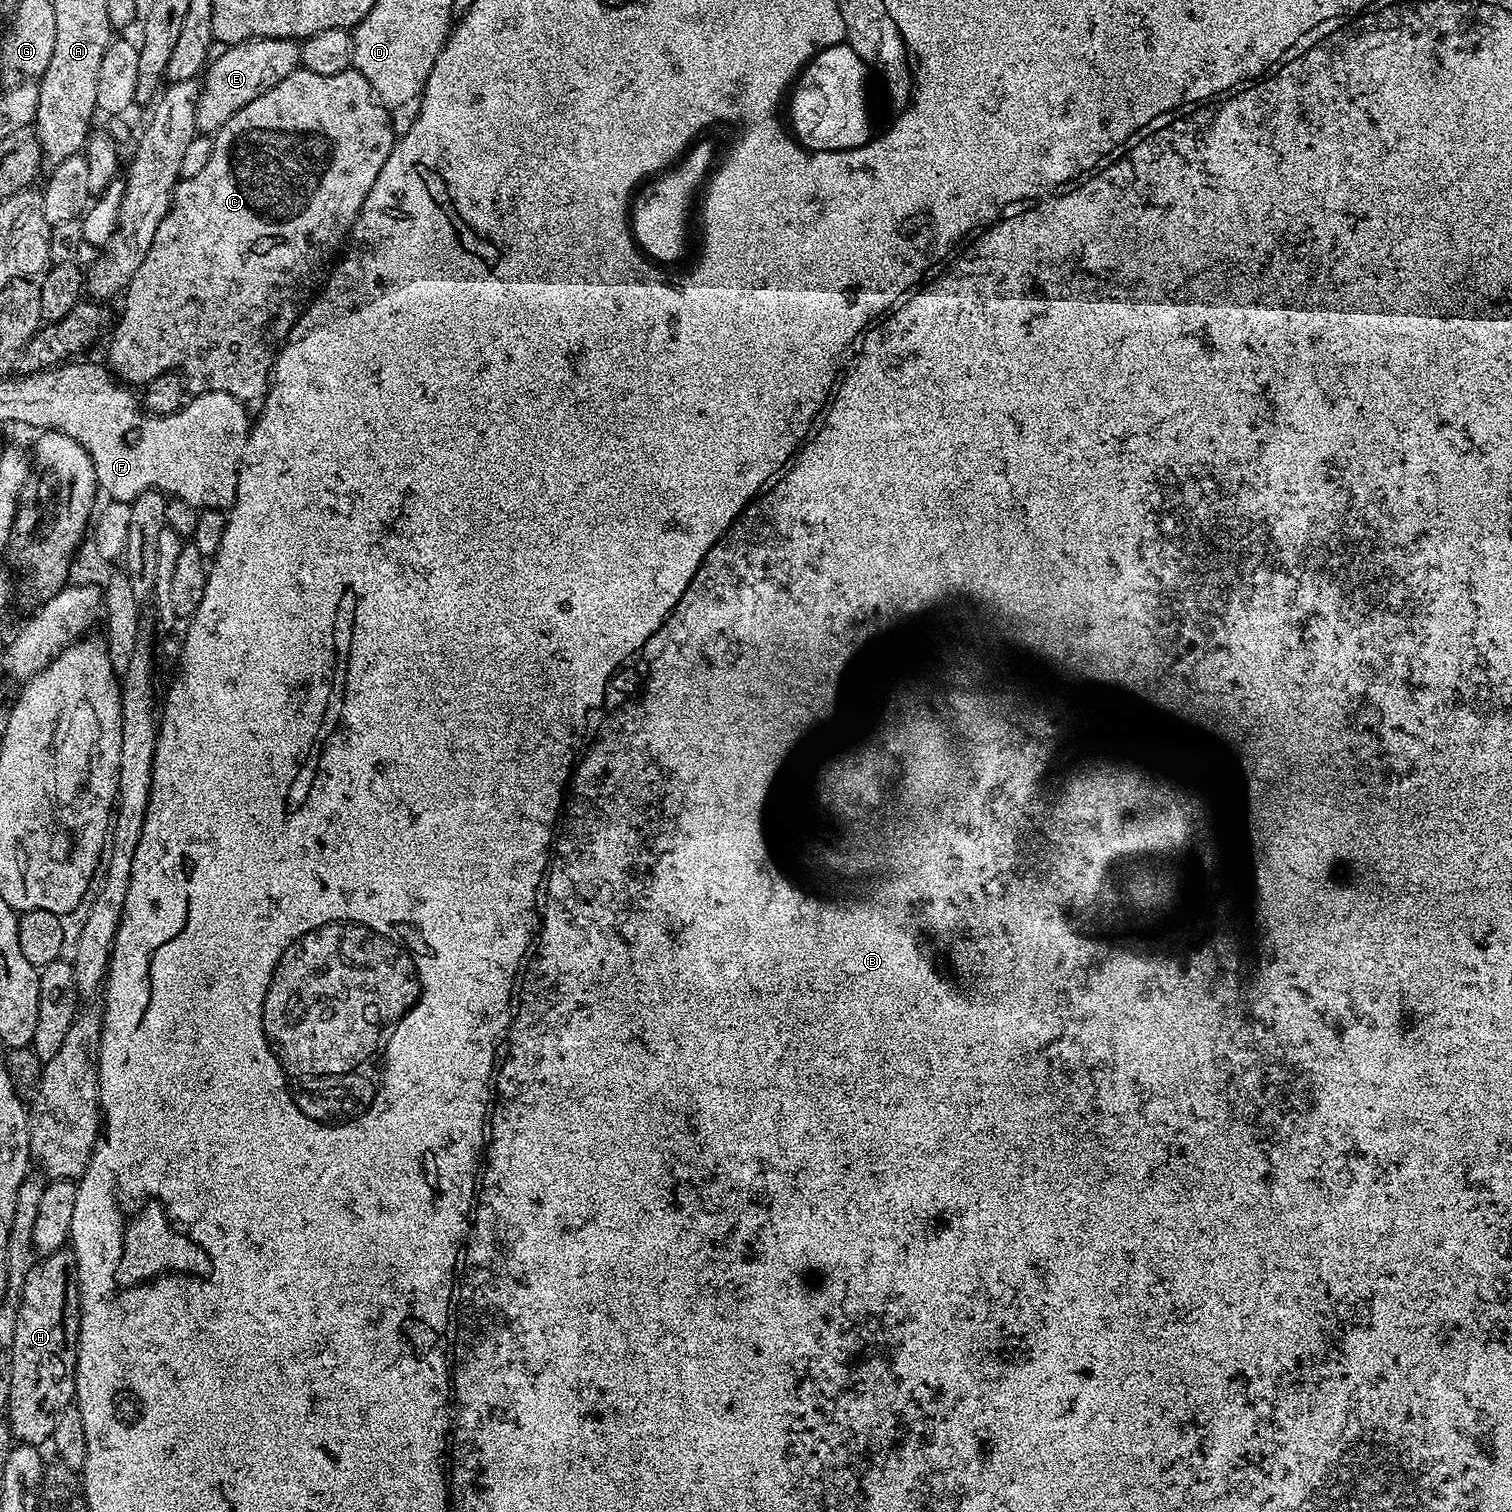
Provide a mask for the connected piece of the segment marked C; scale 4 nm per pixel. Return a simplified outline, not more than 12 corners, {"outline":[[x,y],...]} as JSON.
{"outline":[[302,66],[215,133],[107,367],[263,401],[398,136]]}

